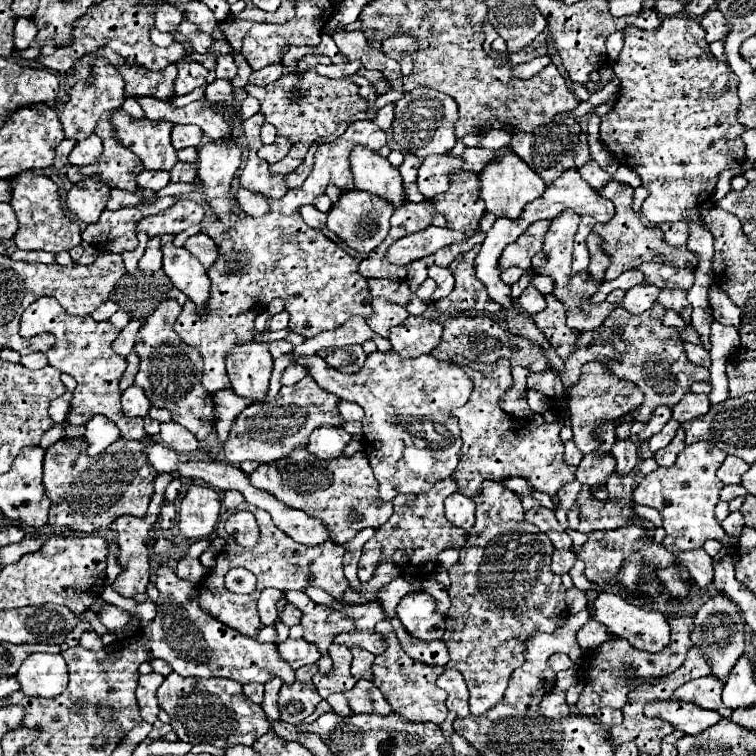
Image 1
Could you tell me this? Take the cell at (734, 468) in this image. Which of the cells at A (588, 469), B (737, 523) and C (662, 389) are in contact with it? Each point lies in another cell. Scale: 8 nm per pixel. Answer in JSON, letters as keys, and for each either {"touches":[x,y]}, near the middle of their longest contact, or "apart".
{"A":"apart","B":"apart","C":"apart"}

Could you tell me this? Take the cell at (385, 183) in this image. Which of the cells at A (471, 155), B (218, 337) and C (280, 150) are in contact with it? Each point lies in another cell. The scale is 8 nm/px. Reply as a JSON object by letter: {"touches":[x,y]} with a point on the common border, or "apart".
{"A":"apart","B":{"touches":[350,161]},"C":"apart"}

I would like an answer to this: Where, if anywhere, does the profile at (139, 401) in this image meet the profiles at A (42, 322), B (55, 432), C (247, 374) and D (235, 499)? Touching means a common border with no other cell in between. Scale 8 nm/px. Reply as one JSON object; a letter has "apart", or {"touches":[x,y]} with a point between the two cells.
{"A":{"touches":[122,409]},"B":"apart","C":"apart","D":"apart"}

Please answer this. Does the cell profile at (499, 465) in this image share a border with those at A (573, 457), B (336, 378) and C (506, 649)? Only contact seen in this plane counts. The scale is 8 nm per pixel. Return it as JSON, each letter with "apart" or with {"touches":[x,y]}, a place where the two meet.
{"A":{"touches":[564,458]},"B":{"touches":[457,418]},"C":{"touches":[479,492]}}

